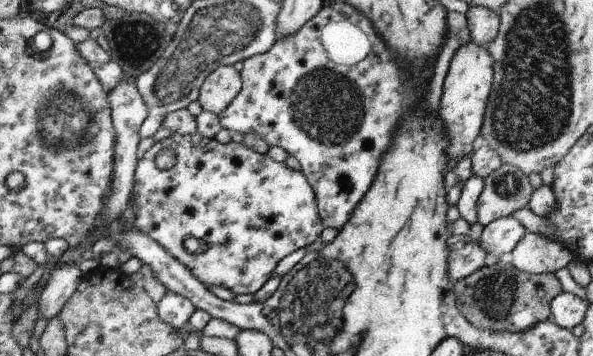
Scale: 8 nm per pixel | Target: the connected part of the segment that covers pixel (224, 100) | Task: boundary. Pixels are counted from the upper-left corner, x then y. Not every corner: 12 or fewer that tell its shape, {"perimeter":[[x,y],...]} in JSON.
{"perimeter":[[217,66],[202,83],[202,109],[219,116],[234,101],[241,75]]}

